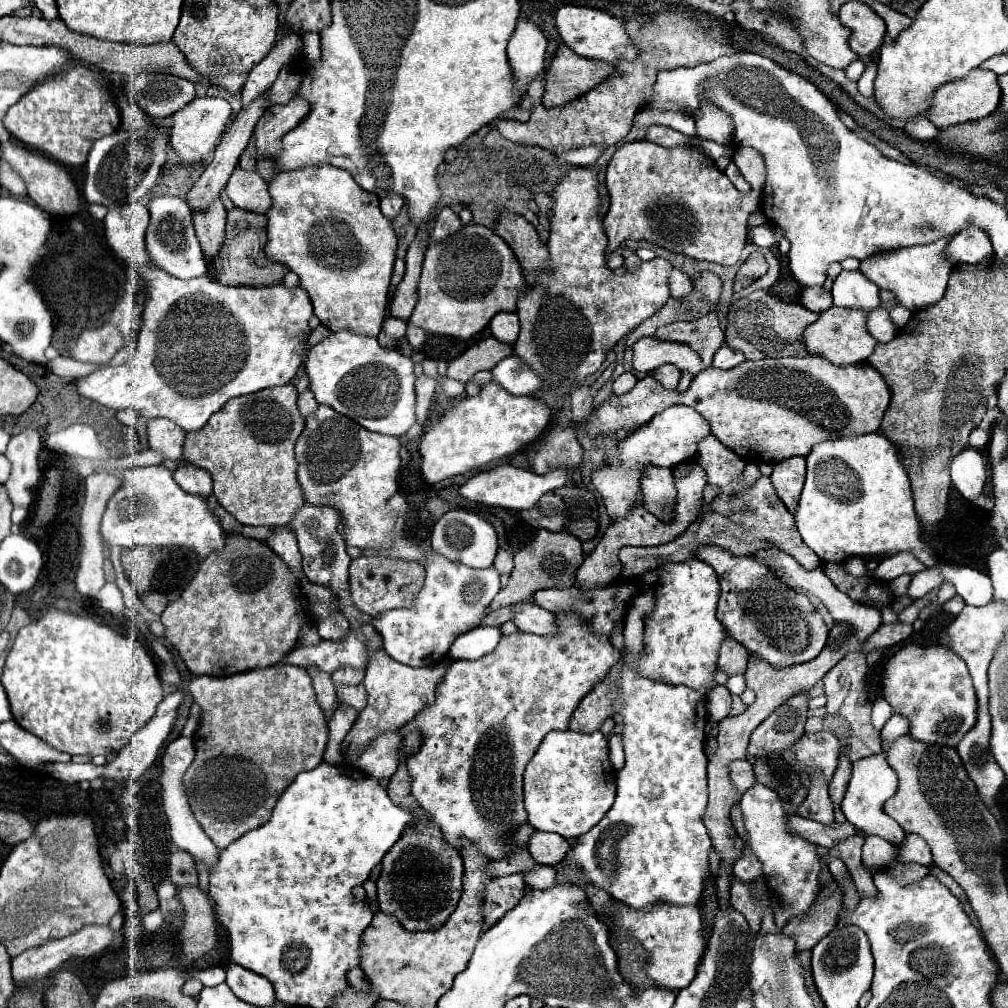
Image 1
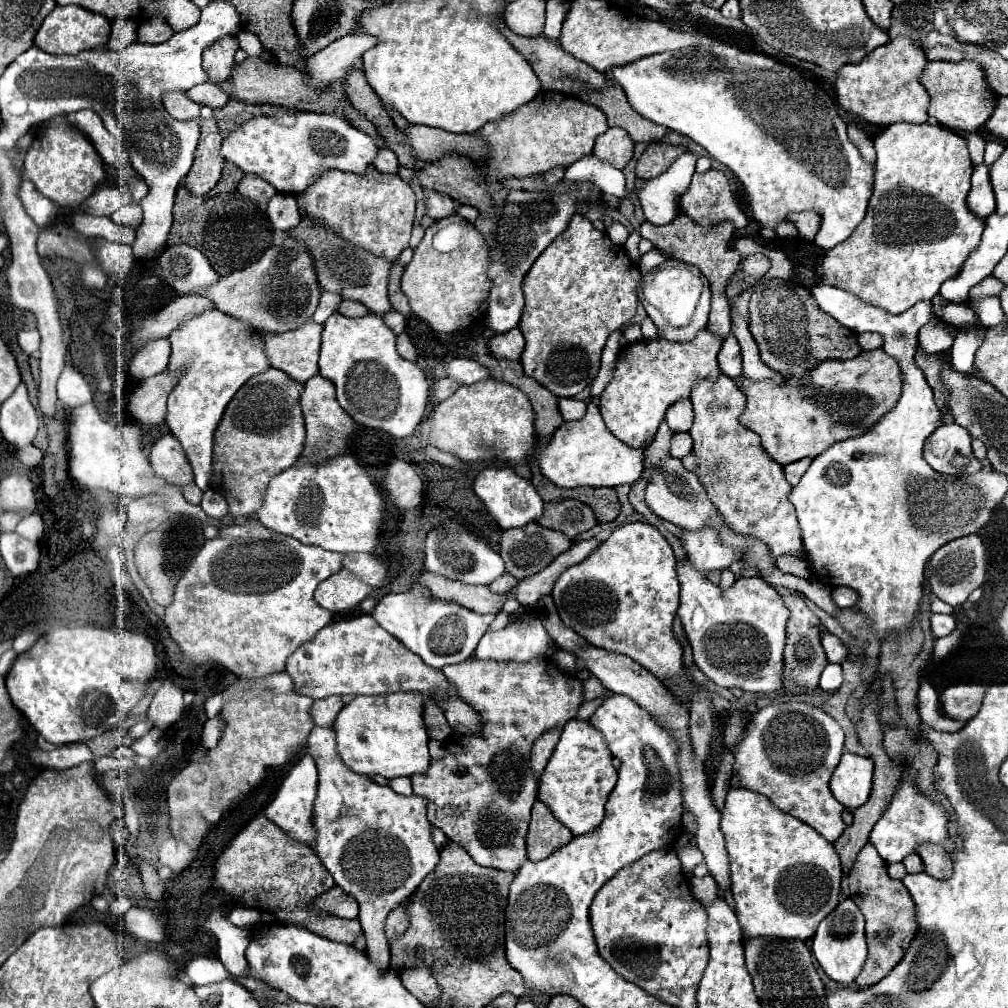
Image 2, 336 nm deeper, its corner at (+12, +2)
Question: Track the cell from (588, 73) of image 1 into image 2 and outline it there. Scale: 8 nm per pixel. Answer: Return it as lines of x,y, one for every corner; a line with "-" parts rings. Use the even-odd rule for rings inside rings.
613,79
607,81
603,91
585,93
583,99
589,101
591,105
599,107
607,115
609,127
625,129
635,143
655,143
655,141
665,139
665,135
669,133
669,129
665,129
665,127
645,119
643,115
639,115
629,105
627,95
621,89
621,85
615,83

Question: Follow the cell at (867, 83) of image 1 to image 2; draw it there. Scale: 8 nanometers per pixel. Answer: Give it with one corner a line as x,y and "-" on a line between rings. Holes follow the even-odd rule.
895,123
885,127
881,137
875,139
875,151
875,185
867,215
849,239
827,251
821,265
823,283
845,289
867,305
901,315
917,301
931,301
939,293
943,281
961,271
965,259
981,241
985,219
967,207
973,163
969,159
967,143
961,135
931,123

